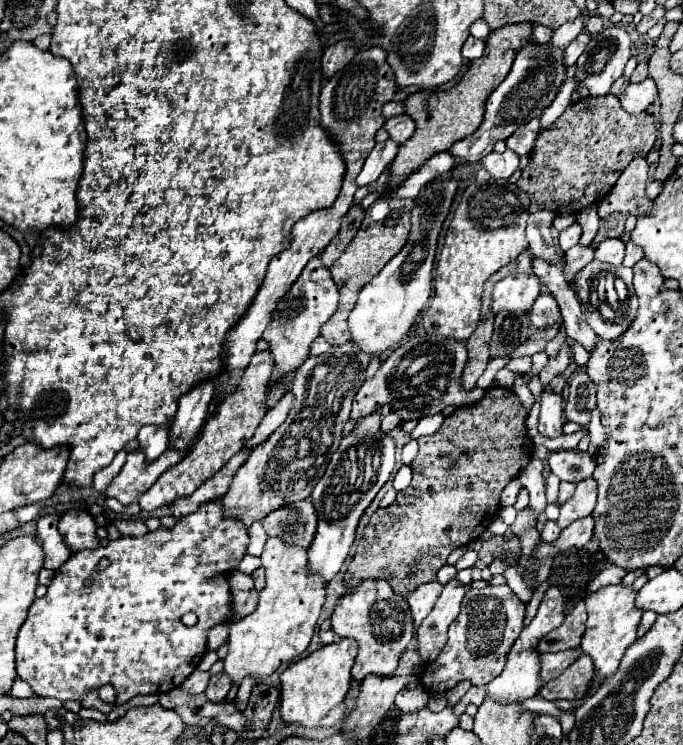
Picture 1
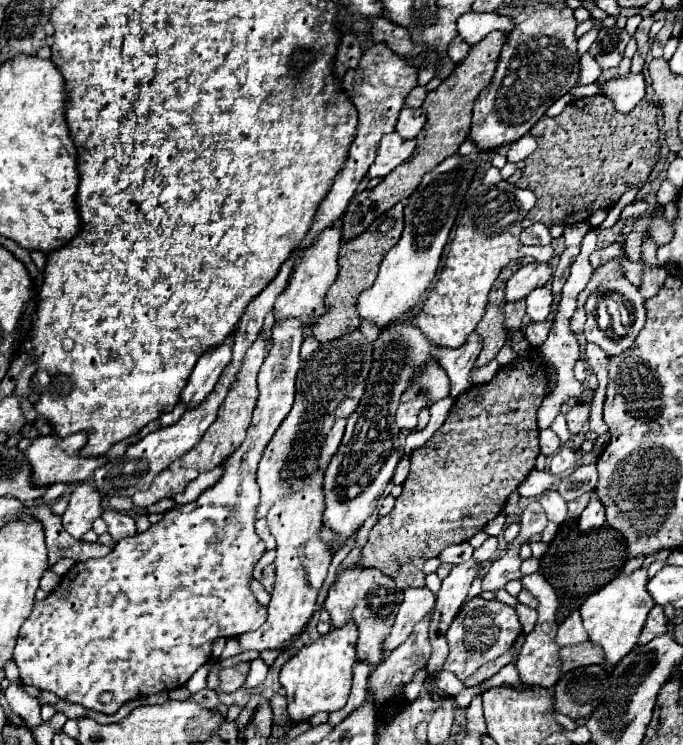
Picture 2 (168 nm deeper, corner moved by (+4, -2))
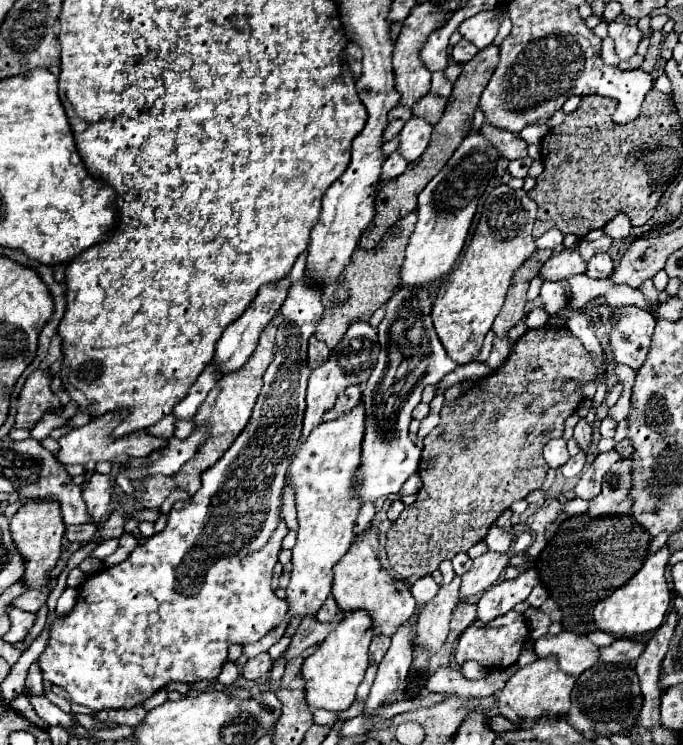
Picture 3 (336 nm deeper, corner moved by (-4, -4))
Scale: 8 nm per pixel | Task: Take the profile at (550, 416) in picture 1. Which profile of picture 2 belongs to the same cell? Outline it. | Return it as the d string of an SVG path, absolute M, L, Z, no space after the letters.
M552 429L540 431L540 453L542 455L554 455L560 449L560 439Z

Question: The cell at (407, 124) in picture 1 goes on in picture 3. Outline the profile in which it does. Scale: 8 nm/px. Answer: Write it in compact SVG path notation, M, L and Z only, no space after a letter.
M426 95L422 97L420 101L414 103L412 107L412 115L414 117L422 117L422 119L428 119L428 123L436 125L444 113L444 107L446 107L446 99L442 97L436 97L436 95Z

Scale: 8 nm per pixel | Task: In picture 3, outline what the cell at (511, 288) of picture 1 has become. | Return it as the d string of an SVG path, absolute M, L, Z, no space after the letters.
M564 249L552 255L552 259L548 259L542 269L538 271L538 277L542 281L566 281L574 275L580 275L586 271L586 263L582 261L578 249Z

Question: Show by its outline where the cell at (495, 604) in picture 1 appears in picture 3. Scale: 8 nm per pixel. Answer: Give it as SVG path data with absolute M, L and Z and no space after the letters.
M508 611L508 615L496 617L490 625L478 625L478 621L468 625L458 639L454 657L456 657L458 665L464 665L466 661L476 661L490 671L492 669L506 669L516 663L526 639L528 639L528 625L526 625L522 613Z

